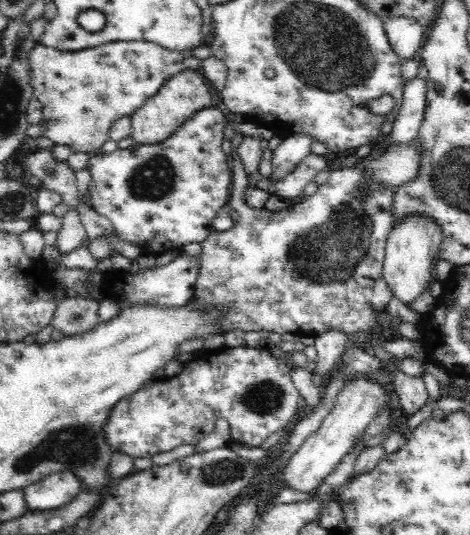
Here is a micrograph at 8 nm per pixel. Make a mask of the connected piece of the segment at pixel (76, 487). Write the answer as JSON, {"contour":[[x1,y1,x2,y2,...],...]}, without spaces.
{"contour":[[71,473,51,474,23,490,27,511,57,510,82,492,82,483]]}

